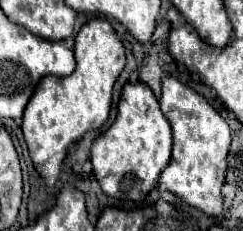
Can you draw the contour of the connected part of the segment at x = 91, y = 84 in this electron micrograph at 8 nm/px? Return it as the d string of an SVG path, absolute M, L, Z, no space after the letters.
M94 17L84 23L74 41L74 73L68 77L46 75L38 83L34 95L30 97L30 103L24 109L22 133L28 145L28 153L36 171L46 179L48 187L54 187L68 147L80 141L86 131L100 129L108 119L112 87L126 61L124 45L104 17Z

